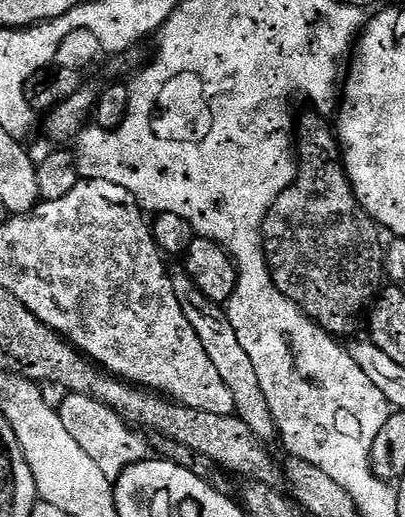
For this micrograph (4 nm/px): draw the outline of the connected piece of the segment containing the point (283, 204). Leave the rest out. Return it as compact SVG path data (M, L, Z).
M310 110L297 120L297 171L295 173L295 183L284 190L281 198L273 202L269 214L263 223L263 251L267 253L267 265L271 271L273 282L285 298L289 298L297 305L314 324L324 328L331 336L344 338L343 336L354 337L355 331L359 328L359 315L366 313L370 309L373 301L385 287L385 239L384 233L379 227L379 223L373 219L364 208L359 205L359 200L355 196L355 191L351 185L351 179L343 162L341 151L341 141L337 135L336 129L326 124L324 117L318 111Z

